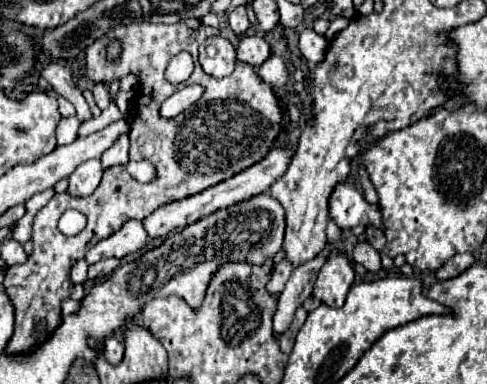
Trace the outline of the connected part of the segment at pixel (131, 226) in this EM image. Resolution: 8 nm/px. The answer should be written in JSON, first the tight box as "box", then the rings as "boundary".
{"box":[85,220,147,264],"boundary":[[[127,220],[113,236],[97,242],[85,256],[87,264],[97,264],[103,258],[123,258],[139,252],[147,242],[147,234],[139,220]]]}

